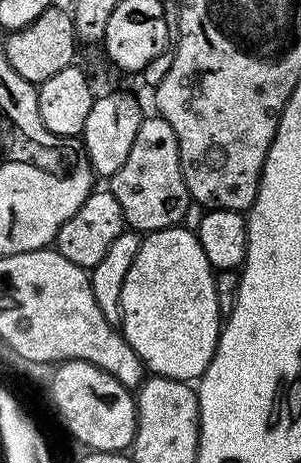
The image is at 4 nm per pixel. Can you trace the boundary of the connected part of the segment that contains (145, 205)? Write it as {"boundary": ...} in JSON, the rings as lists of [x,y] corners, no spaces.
{"boundary":[[[158,116],[143,117],[137,136],[133,136],[129,157],[125,159],[125,164],[121,164],[119,171],[111,175],[109,189],[113,196],[117,196],[123,221],[132,230],[168,230],[170,226],[182,223],[185,210],[191,203],[191,193],[181,172],[181,152],[169,120]]]}

